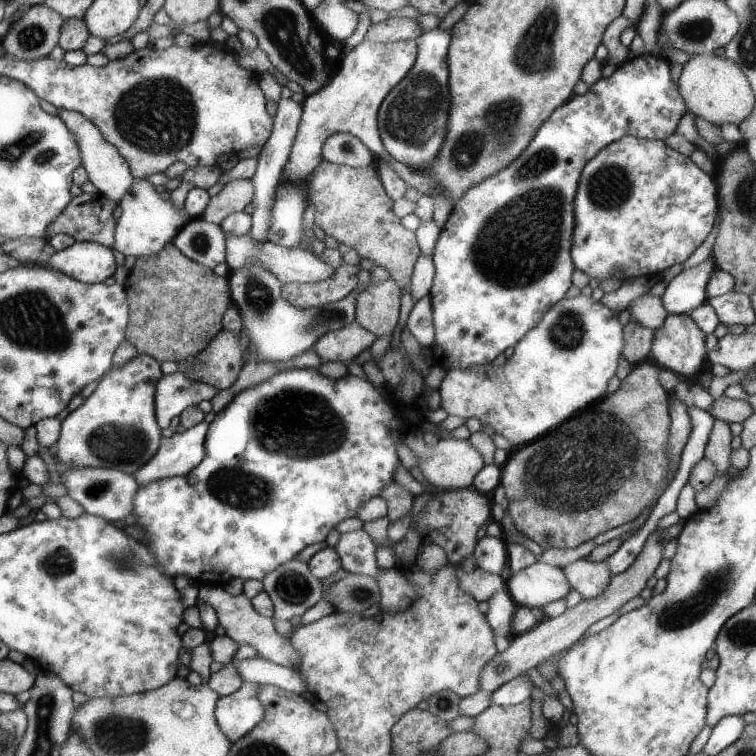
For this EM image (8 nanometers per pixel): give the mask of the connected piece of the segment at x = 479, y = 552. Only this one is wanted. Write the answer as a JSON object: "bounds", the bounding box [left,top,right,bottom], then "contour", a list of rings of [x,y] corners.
{"bounds":[473,535,509,576],"contour":[[[486,535],[476,543],[473,555],[482,570],[500,576],[508,573],[509,549],[504,539]]]}

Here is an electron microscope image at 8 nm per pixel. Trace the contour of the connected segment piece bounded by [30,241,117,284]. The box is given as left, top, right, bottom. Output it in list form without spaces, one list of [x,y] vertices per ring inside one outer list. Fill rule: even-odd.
[[[76,241],[53,256],[30,263],[50,267],[88,284],[103,283],[117,272],[112,250],[113,247],[94,241]]]

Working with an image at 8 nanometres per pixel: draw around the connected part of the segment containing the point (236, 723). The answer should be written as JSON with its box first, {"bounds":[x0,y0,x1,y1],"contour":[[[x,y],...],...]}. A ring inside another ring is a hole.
{"bounds":[217,682,265,742],"contour":[[[245,682],[236,692],[218,700],[217,722],[232,742],[244,737],[264,720],[265,706],[259,700],[261,686]]]}

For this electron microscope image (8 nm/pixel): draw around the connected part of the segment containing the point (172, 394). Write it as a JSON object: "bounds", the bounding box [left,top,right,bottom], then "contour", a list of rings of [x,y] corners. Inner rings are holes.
{"bounds":[156,373,219,428],"contour":[[[180,373],[162,377],[156,388],[156,417],[158,426],[168,428],[172,418],[176,418],[189,406],[198,405],[202,400],[212,400],[219,390],[200,381],[192,381]]]}

